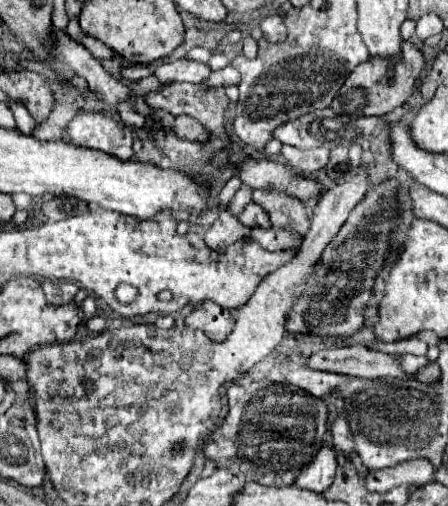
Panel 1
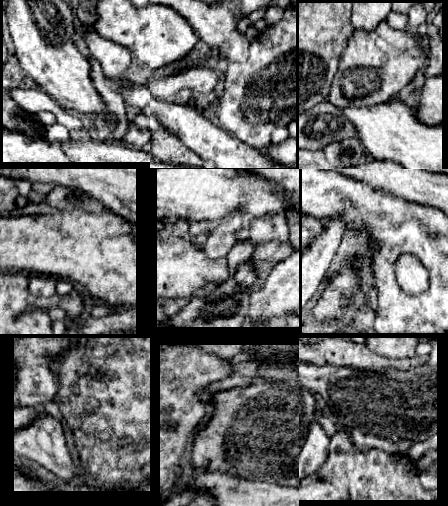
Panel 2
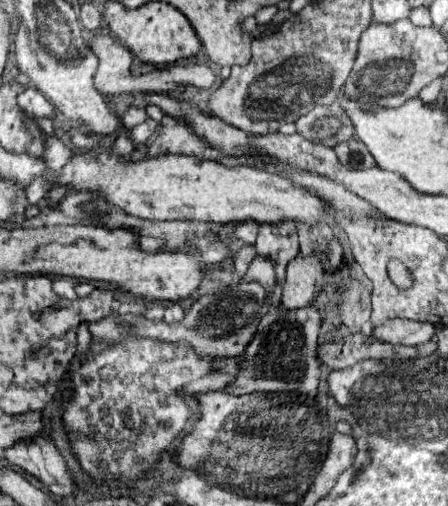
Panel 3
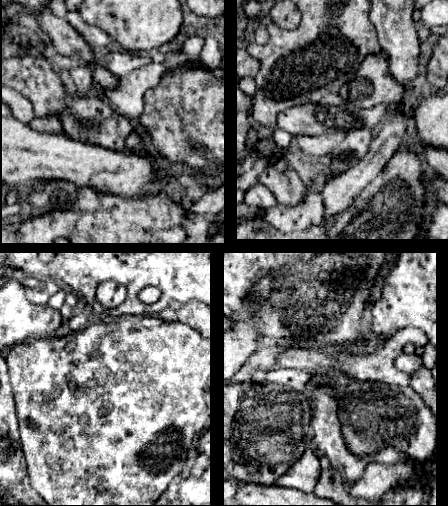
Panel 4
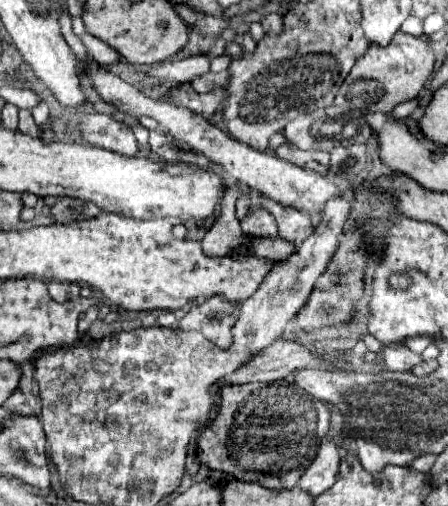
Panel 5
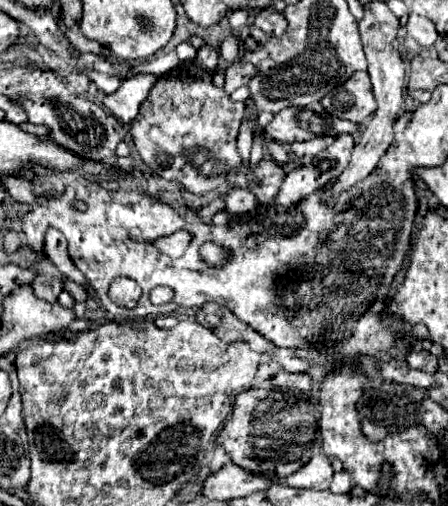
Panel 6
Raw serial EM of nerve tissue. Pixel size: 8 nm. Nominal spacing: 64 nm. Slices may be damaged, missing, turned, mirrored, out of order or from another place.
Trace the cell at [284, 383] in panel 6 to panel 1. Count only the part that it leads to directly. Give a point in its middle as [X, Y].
[394, 421]

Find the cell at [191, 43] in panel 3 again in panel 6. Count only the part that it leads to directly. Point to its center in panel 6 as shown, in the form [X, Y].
[122, 3]

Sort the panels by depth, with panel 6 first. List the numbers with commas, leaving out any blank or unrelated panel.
6, 4, 1, 5, 2, 3

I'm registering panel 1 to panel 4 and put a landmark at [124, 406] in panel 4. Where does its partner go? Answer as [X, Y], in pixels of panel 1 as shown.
[138, 408]

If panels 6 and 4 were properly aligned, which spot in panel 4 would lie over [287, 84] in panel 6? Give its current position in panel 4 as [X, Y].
[298, 78]

